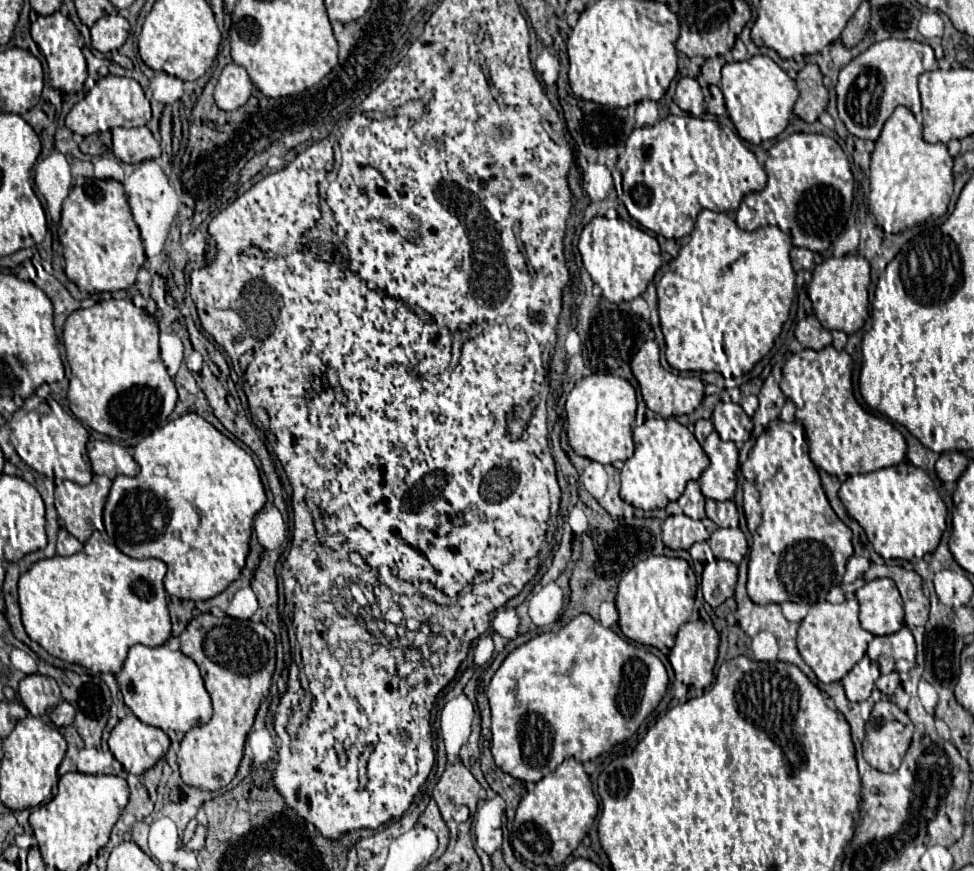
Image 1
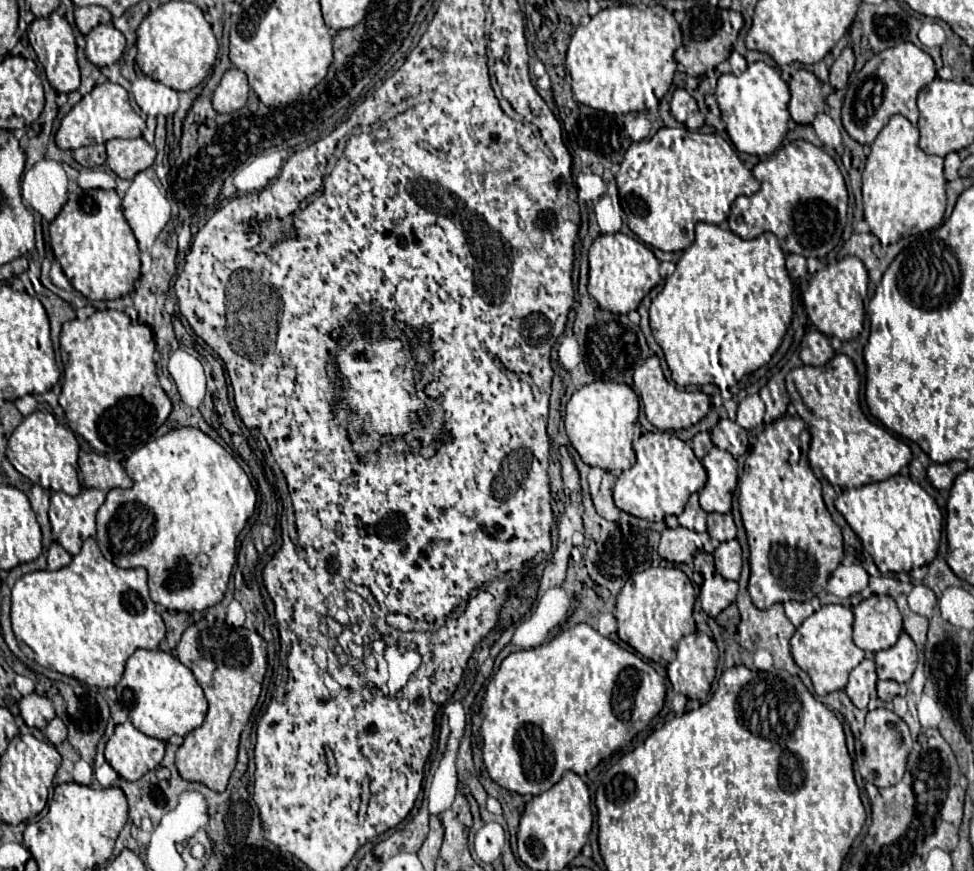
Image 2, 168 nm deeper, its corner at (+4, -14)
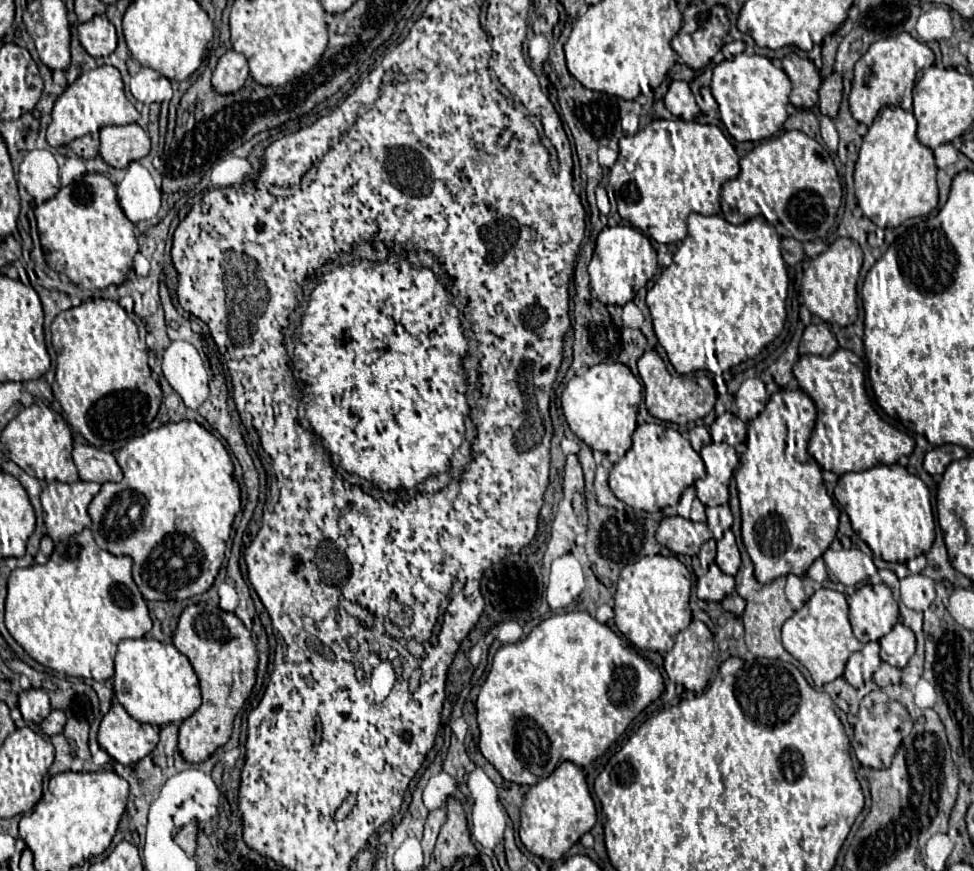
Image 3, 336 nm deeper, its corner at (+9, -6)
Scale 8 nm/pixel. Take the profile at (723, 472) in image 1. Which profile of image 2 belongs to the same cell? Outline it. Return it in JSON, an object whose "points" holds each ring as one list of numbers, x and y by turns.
{"points":[[712,447,702,459,702,465,708,473,708,481,700,491,700,507,706,513,728,513,732,507,732,493,739,478,736,473,736,459,728,451]]}

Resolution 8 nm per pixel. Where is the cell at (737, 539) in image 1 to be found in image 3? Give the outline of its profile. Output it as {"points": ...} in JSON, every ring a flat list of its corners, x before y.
{"points":[[725,531,723,539,717,541,717,565,727,575,735,575,741,567,741,555,733,531]]}

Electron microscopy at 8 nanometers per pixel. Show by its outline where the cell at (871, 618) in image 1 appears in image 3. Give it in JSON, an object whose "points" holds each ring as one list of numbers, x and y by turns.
{"points":[[865,585,849,597,849,621,861,643,879,641,899,621,899,609,887,585]]}

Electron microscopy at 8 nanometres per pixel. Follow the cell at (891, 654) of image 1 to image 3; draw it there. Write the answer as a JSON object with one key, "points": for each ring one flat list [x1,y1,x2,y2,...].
{"points":[[897,623,885,637,879,639,881,643,881,659,893,667,905,667,911,655,915,653,915,635,903,623]]}

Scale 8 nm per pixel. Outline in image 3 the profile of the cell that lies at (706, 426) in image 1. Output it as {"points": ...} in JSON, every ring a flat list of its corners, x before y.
{"points":[[703,425,693,427,693,429,689,431,689,441,691,441,691,445,693,445,693,449,695,449,695,451,701,451,701,447,703,447,703,445,711,443,709,429,707,429,707,427,703,427]]}

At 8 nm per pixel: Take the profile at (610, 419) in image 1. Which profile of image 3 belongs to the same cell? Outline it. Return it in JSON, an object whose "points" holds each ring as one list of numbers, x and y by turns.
{"points":[[599,363,583,375,575,375,563,389,561,407,571,431,591,449,623,457,631,447,631,435,637,425,641,401,641,383,623,363]]}

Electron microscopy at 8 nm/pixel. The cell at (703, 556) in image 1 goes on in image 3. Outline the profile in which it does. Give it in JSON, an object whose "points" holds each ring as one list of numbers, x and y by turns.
{"points":[[709,539,701,546,698,558,703,568,708,568,715,561,715,539]]}

